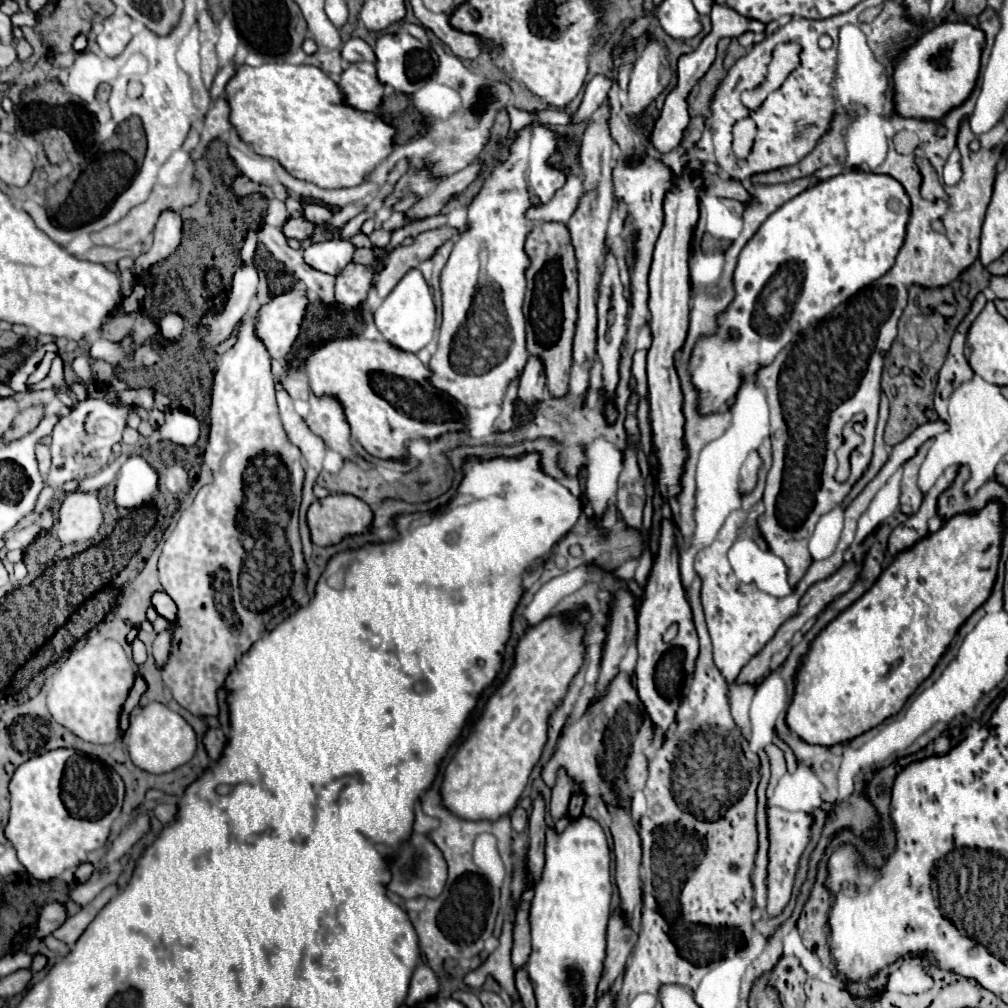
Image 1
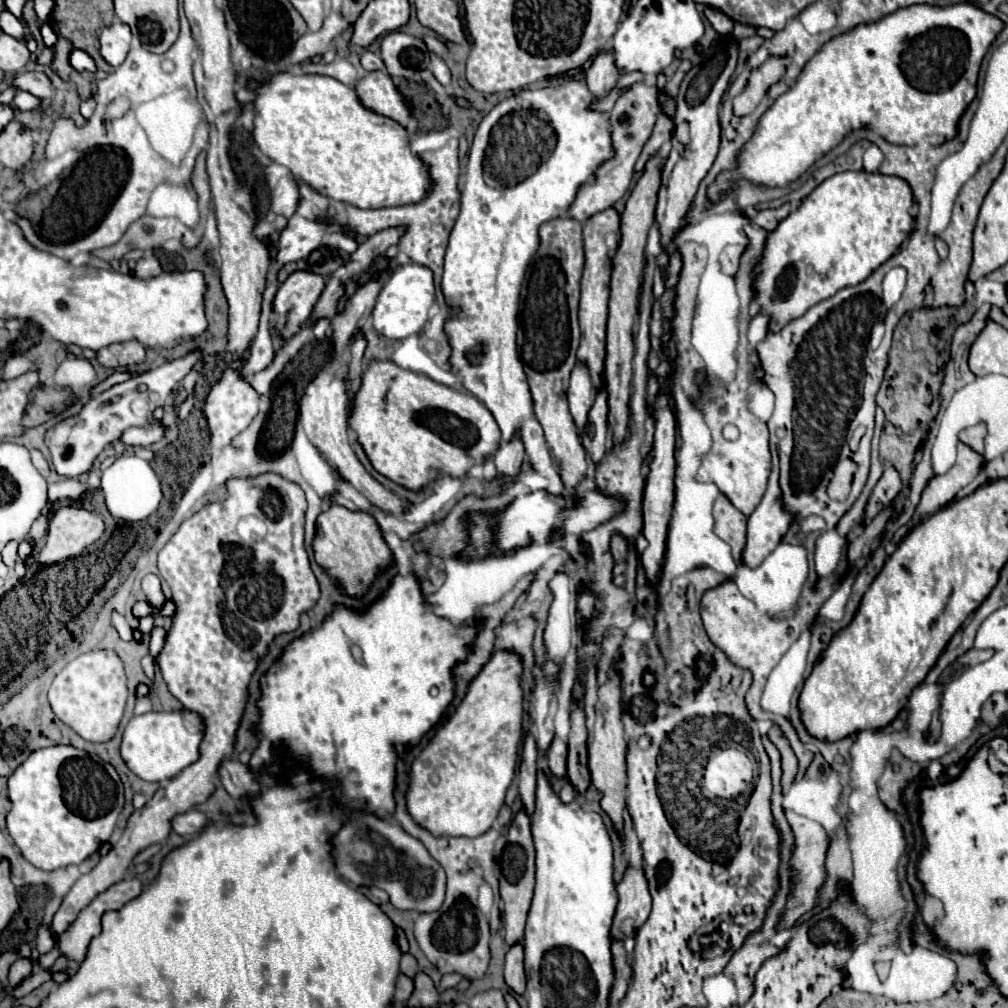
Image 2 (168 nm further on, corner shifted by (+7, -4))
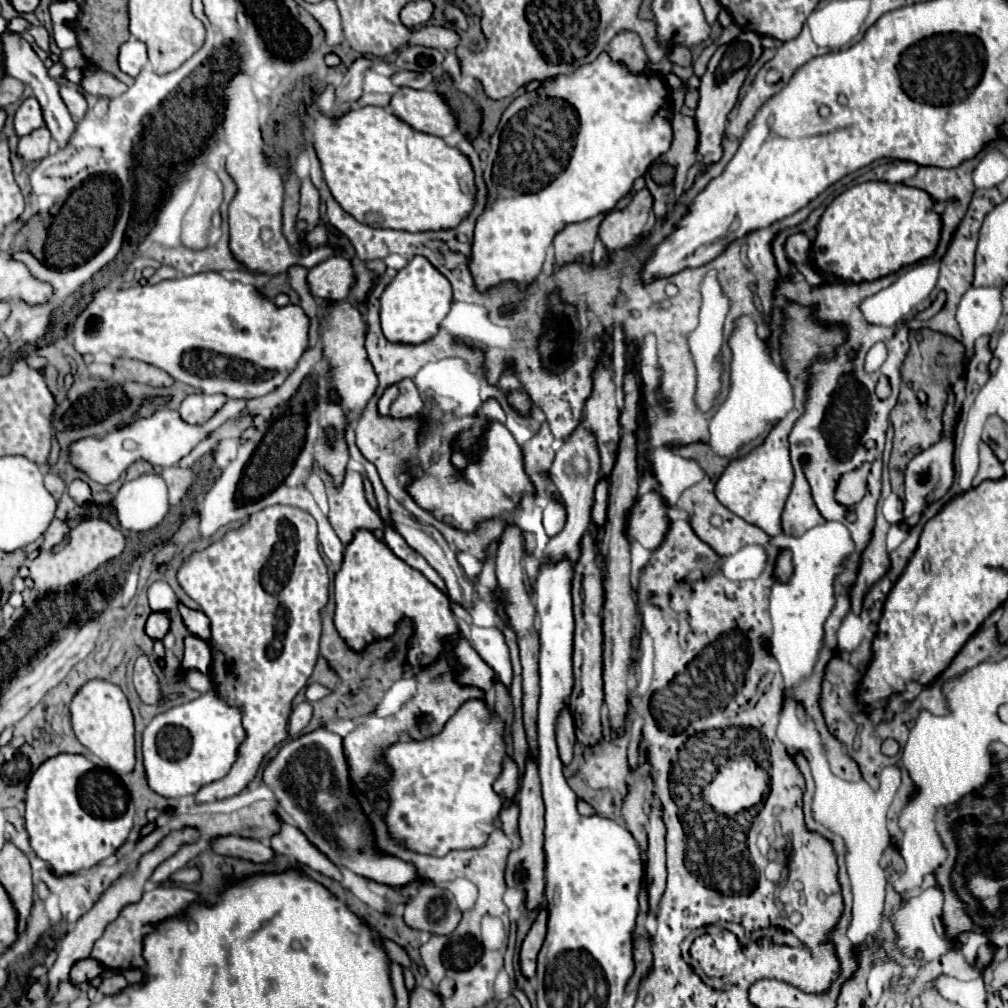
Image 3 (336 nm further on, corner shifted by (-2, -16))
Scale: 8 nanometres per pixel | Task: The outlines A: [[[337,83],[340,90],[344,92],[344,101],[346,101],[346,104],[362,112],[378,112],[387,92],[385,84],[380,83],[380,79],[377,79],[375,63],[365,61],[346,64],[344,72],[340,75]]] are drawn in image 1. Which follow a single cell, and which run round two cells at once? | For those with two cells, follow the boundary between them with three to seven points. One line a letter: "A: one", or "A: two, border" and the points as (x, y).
A: one

